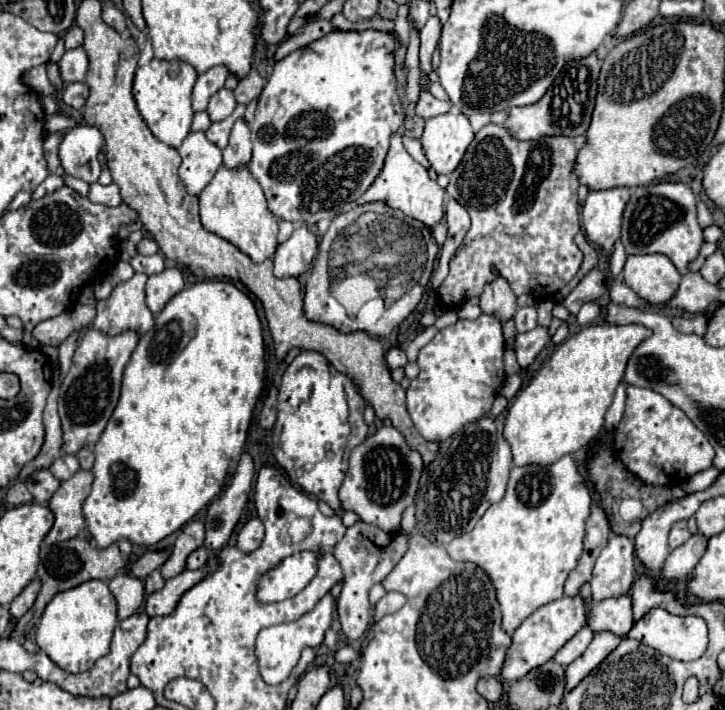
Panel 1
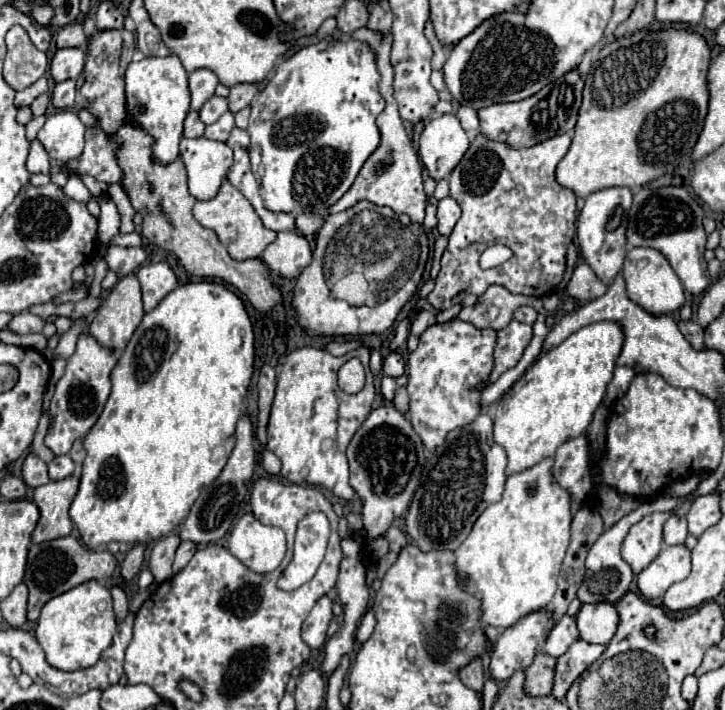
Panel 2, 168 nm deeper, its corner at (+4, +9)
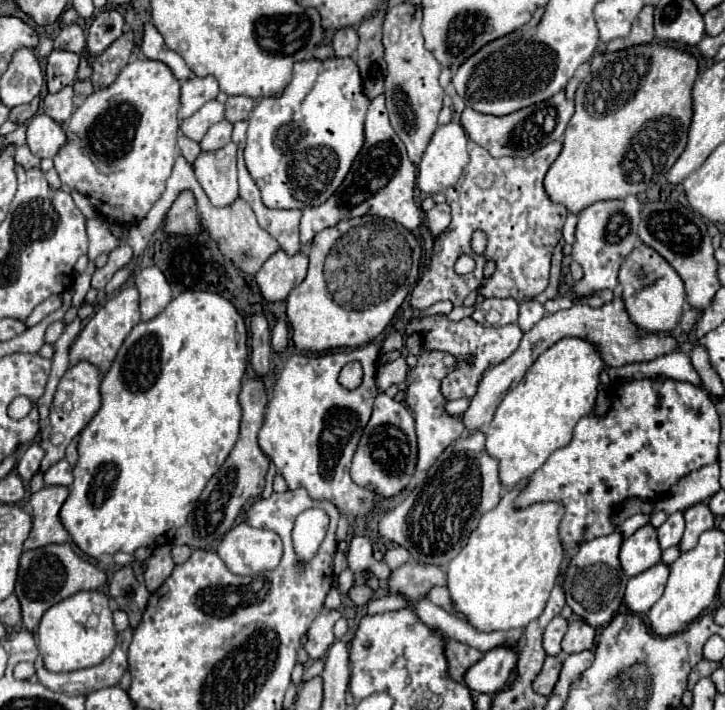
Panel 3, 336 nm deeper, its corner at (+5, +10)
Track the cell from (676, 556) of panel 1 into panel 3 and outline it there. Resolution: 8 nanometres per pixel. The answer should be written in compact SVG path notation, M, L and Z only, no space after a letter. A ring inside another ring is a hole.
M658 561L650 569L642 571L640 575L630 577L626 593L624 593L624 603L632 613L648 613L650 607L662 597L664 587L666 587L666 577L670 575L670 565L664 561Z

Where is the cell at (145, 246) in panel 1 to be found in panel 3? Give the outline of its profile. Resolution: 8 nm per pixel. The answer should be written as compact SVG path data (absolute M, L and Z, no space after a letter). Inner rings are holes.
M96 217L96 219L88 219L86 221L86 233L88 233L88 241L90 241L90 247L88 247L88 259L90 259L90 265L94 263L94 259L102 253L110 253L112 249L116 249L124 239L116 237L112 231L108 231L108 225L102 217Z

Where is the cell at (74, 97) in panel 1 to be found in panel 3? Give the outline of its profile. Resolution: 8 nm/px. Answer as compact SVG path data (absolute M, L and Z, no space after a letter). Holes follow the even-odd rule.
M72 85L60 89L58 93L48 93L44 97L44 111L56 121L68 121L70 115L74 113L74 103L72 103L74 89Z

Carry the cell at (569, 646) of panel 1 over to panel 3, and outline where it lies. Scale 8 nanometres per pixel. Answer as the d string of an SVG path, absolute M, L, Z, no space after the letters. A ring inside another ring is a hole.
M558 615L550 621L550 625L544 631L544 651L548 655L556 655L556 657L562 655L562 645L560 643L566 635L566 629L568 629L568 621L562 615Z

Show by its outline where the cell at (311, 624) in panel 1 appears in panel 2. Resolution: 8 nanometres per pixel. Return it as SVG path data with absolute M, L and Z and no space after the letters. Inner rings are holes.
M323 596L315 608L309 612L309 616L303 622L303 640L311 650L317 650L325 644L327 640L327 626L333 620L331 612L331 600Z

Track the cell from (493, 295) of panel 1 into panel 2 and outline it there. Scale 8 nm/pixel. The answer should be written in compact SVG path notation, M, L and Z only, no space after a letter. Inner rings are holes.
M491 286L483 296L479 296L475 306L465 306L455 318L473 324L475 328L493 328L493 330L501 330L505 328L515 310L521 306L531 306L537 304L537 298L529 298L529 296L515 296L509 290L503 290L503 286Z

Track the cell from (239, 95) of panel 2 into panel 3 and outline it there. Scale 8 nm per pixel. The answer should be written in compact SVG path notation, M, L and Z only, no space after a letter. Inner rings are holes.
M234 95L228 97L226 101L226 119L230 123L236 123L240 119L248 119L248 113L254 109L254 99L244 97L244 95Z

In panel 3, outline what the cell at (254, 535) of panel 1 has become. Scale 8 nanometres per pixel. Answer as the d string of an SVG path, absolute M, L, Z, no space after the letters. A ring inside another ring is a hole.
M240 523L224 535L218 555L236 575L264 573L278 567L282 539L270 529L254 529L248 523Z

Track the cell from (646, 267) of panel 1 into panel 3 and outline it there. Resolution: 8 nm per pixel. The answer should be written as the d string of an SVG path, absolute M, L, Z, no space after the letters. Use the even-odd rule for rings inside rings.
M638 245L636 249L632 249L632 253L620 267L618 283L624 287L626 311L640 329L666 333L676 327L686 299L684 283L678 277L678 273L670 267L670 263L664 257L660 257L652 247Z

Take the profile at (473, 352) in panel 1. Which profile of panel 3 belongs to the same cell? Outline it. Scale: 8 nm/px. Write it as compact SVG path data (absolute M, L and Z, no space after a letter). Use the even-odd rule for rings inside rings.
M422 347L422 353L418 355L416 367L412 367L410 373L408 373L406 403L414 413L416 433L418 433L418 465L416 465L416 469L428 469L436 461L436 457L454 439L458 439L466 431L466 425L462 425L462 417L454 417L454 415L446 413L448 401L440 393L440 383L446 377L446 373L450 373L450 369L454 369L454 365L458 365L458 357L454 357L450 353L442 353L442 351Z

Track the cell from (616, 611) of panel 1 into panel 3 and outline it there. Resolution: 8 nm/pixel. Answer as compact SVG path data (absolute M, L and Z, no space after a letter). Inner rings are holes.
M576 617L570 623L568 633L564 635L562 651L564 653L580 653L584 649L592 649L594 639L596 639L596 629L592 625L586 625L586 621L582 621L580 617Z

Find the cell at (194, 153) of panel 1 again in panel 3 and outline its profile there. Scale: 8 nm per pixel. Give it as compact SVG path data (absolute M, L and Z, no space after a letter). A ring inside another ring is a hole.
M228 143L214 153L202 151L192 165L200 187L216 207L226 207L238 197L236 149L236 143Z

